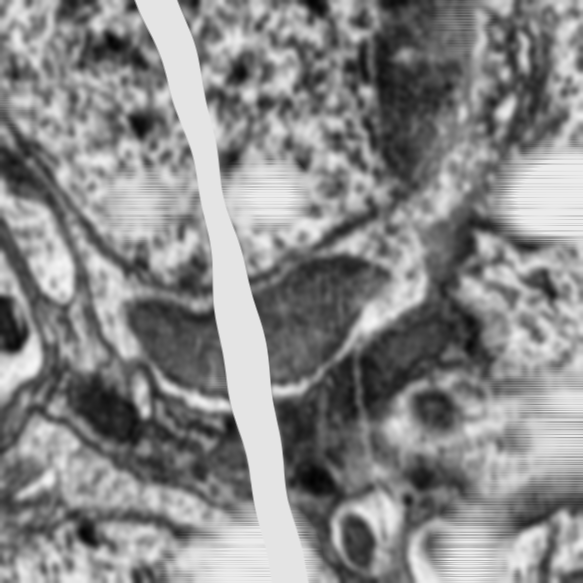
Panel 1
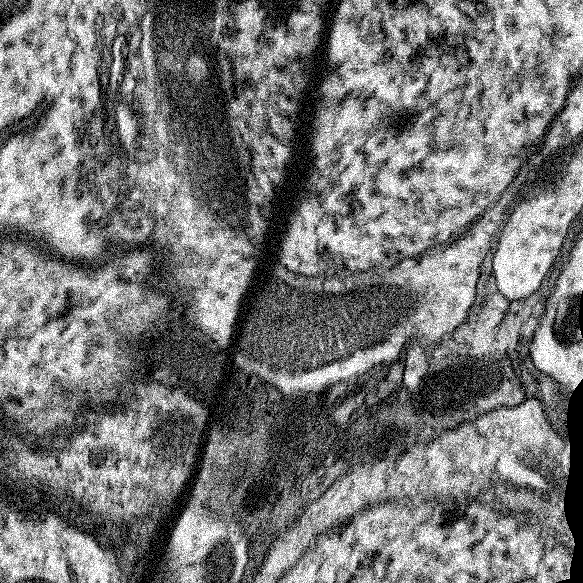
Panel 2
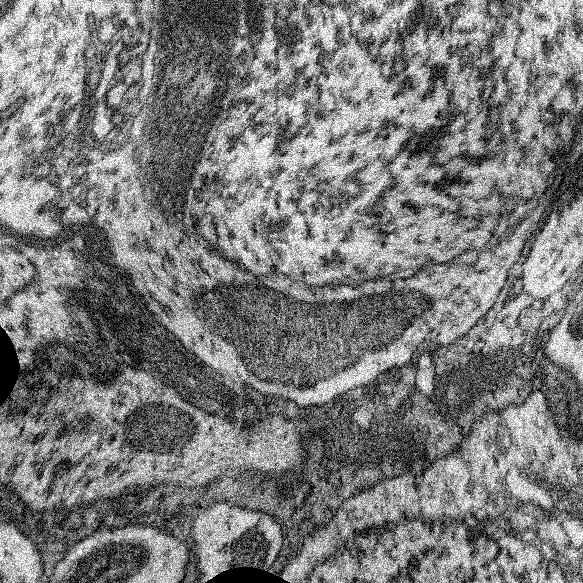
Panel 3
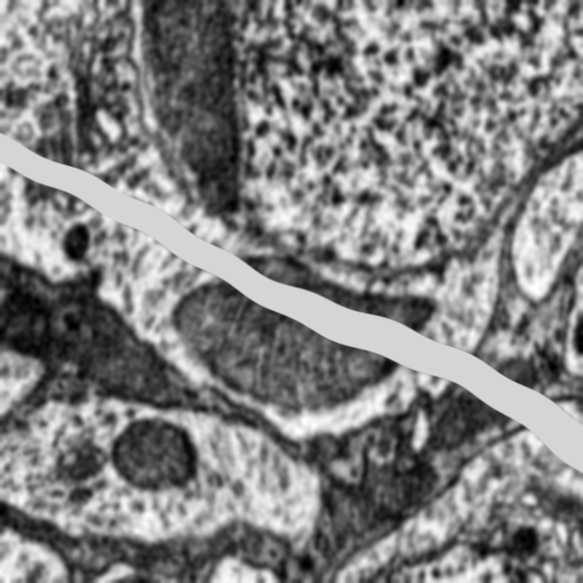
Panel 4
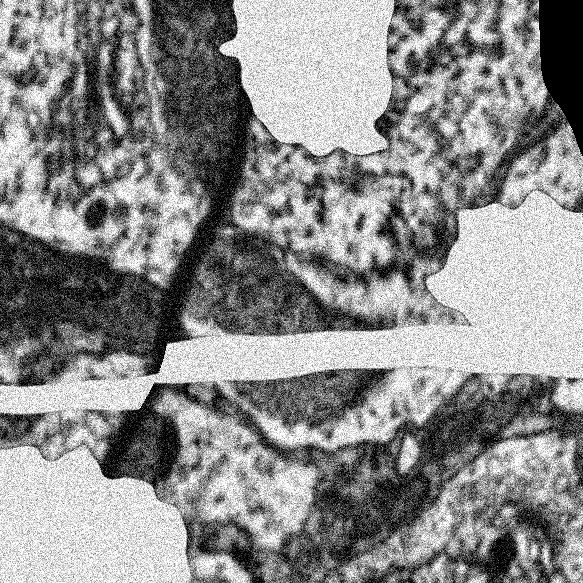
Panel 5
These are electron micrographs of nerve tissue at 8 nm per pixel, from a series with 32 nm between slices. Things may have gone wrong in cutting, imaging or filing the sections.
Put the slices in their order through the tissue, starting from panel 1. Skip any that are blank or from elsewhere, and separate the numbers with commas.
1, 2, 3, 4, 5

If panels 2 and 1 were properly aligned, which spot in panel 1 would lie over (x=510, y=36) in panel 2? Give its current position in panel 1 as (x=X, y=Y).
(x=39, y=38)

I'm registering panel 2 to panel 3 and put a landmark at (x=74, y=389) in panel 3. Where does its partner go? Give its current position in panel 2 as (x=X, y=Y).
(x=91, y=424)

